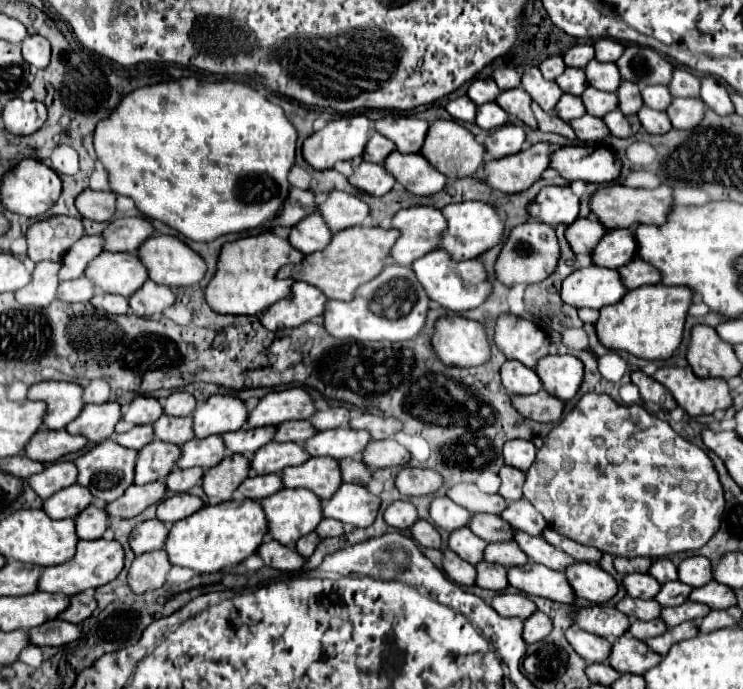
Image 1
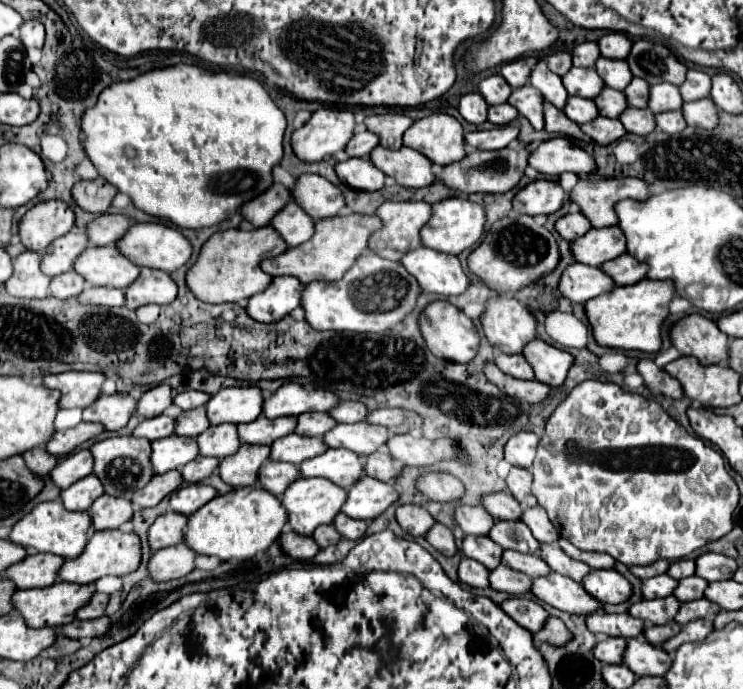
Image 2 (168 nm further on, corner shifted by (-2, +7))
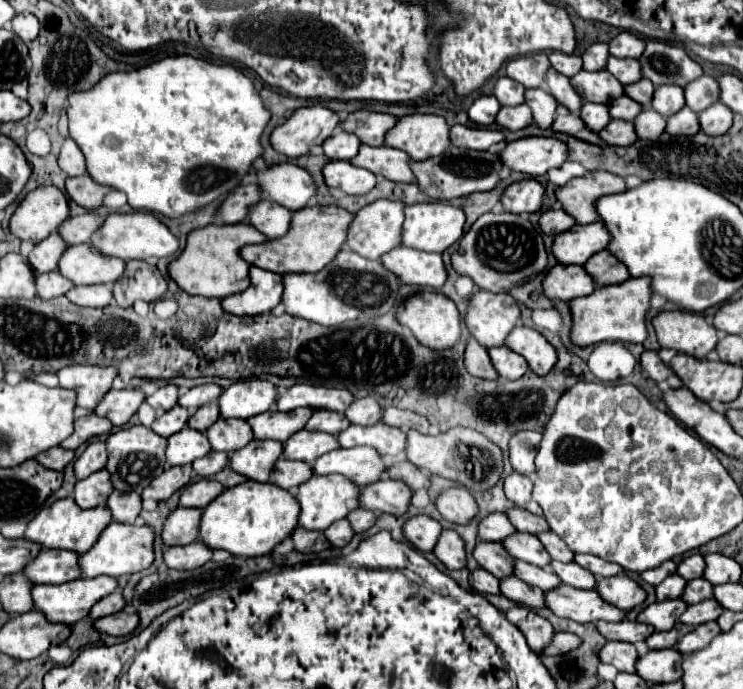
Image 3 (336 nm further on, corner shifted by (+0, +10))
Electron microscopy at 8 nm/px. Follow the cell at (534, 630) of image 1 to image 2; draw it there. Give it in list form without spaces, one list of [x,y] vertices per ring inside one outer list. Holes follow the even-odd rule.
[[[548,617],[548,621],[544,623],[540,633],[534,633],[534,643],[552,643],[552,645],[564,645],[566,641],[570,641],[570,631],[566,629],[566,625],[556,619],[556,617]]]

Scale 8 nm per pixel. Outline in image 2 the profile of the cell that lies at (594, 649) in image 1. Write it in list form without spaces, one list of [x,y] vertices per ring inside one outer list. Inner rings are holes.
[[[606,637],[594,645],[594,657],[602,663],[622,663],[624,647],[626,647],[624,637]]]

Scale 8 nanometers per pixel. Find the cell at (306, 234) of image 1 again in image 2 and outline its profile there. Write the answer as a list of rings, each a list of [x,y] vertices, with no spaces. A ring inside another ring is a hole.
[[[292,201],[272,219],[270,225],[282,235],[282,239],[286,239],[288,247],[296,247],[314,235],[316,221],[298,203]]]

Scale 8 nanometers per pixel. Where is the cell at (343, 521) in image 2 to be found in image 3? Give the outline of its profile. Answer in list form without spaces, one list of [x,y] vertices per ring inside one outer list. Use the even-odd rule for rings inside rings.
[[[358,508],[348,514],[348,520],[350,520],[354,532],[364,532],[364,530],[372,528],[376,524],[376,518],[378,516],[372,510],[364,510],[364,508]]]

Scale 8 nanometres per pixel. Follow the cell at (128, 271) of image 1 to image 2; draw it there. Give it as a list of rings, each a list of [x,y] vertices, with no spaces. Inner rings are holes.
[[[116,245],[88,247],[88,251],[76,259],[74,269],[94,287],[126,289],[140,275],[140,269],[126,259]]]

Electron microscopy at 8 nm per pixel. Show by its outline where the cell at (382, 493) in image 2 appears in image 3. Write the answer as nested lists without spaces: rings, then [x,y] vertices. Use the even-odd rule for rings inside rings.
[[[390,478],[364,486],[360,496],[362,508],[372,510],[376,514],[394,514],[394,516],[406,514],[410,500],[412,500],[412,490],[404,482]]]

